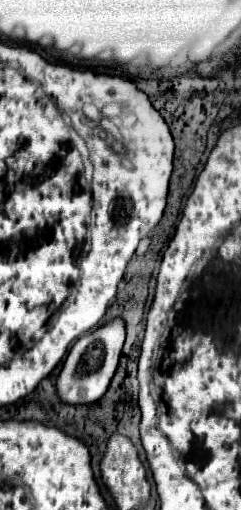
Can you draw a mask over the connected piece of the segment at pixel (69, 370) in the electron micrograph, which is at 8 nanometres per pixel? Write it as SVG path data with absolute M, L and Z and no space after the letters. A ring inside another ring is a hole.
M113 318L111 322L99 326L93 332L83 334L73 348L69 350L63 370L57 378L57 394L67 404L93 404L97 402L109 388L109 382L117 370L123 342L125 342L125 320Z

